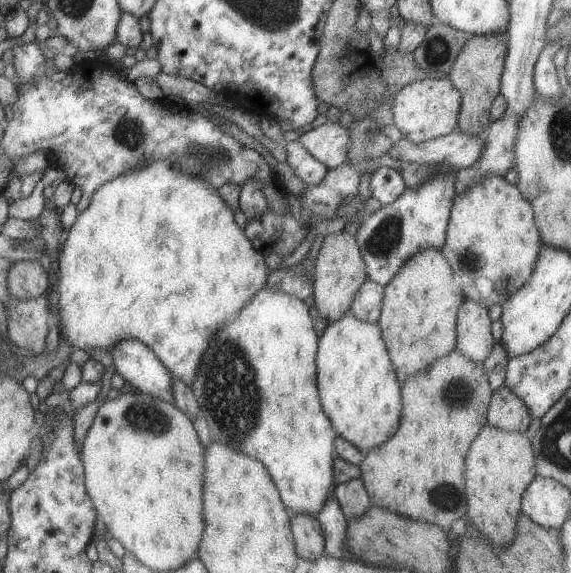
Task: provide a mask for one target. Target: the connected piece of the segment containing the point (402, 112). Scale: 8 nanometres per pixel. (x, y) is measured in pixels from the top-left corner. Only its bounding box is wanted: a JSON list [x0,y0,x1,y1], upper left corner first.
[392,76,461,144]

